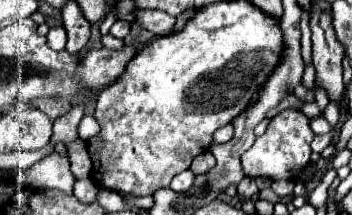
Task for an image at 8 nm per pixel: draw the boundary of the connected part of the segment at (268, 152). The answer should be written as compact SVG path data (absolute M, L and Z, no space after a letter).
M280 112L272 118L268 130L256 138L252 148L242 154L242 170L250 178L270 178L270 180L294 180L304 166L310 164L314 132L310 130L308 118L302 112Z

